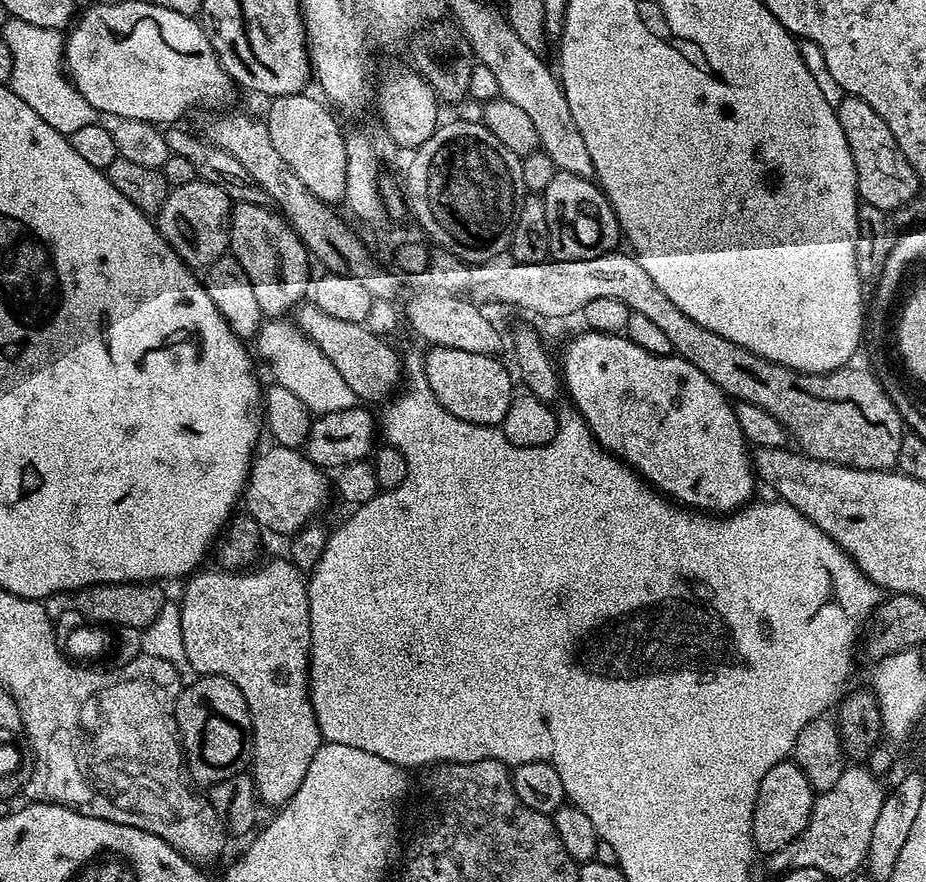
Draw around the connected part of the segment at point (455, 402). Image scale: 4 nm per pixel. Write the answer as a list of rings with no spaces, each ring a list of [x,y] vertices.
[[[435,346],[427,350],[429,352],[423,353],[422,356],[424,376],[442,407],[450,410],[450,414],[454,414],[459,420],[465,420],[471,424],[503,425],[506,410],[510,410],[514,387],[512,388],[512,380],[508,377],[507,370],[499,364],[496,356],[470,354],[470,350]]]

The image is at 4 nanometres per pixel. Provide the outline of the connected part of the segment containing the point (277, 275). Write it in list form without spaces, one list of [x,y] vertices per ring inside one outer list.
[[[236,204],[232,209],[228,247],[230,255],[246,270],[246,278],[254,286],[254,298],[258,298],[265,317],[287,317],[309,295],[308,248],[279,211],[263,204]]]

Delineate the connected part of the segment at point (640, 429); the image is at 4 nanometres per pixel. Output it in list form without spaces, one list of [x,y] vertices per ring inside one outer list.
[[[591,330],[581,331],[581,336],[576,336],[564,348],[564,368],[562,364],[562,384],[572,395],[571,403],[574,405],[581,418],[587,422],[592,434],[602,447],[607,448],[613,456],[620,457],[629,468],[635,470],[647,483],[651,484],[657,492],[663,494],[669,501],[681,506],[687,506],[692,510],[736,510],[745,502],[751,501],[752,487],[758,484],[758,477],[752,467],[752,458],[749,445],[746,443],[742,430],[738,426],[738,418],[733,401],[724,395],[724,391],[698,366],[686,362],[682,357],[675,354],[670,356],[659,356],[642,350],[642,346],[634,346],[627,335],[613,334],[611,332],[593,332]]]

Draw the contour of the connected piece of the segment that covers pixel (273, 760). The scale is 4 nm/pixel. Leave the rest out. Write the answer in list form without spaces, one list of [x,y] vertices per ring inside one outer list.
[[[291,559],[272,560],[251,570],[204,572],[187,577],[184,600],[180,606],[180,637],[184,643],[183,659],[196,674],[225,676],[242,690],[252,719],[252,755],[250,775],[256,783],[261,805],[283,806],[302,786],[322,737],[314,714],[312,693],[308,690],[308,662],[312,659],[312,619],[308,605],[305,573]]]

